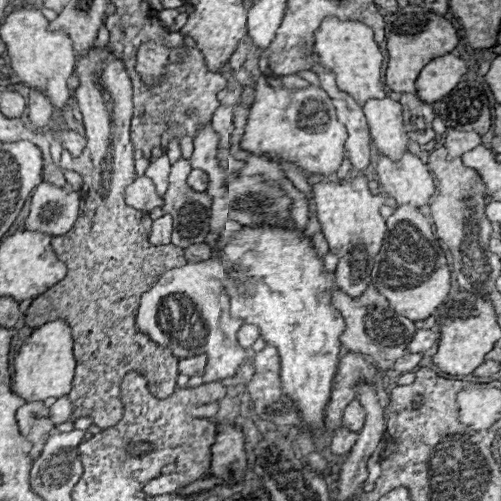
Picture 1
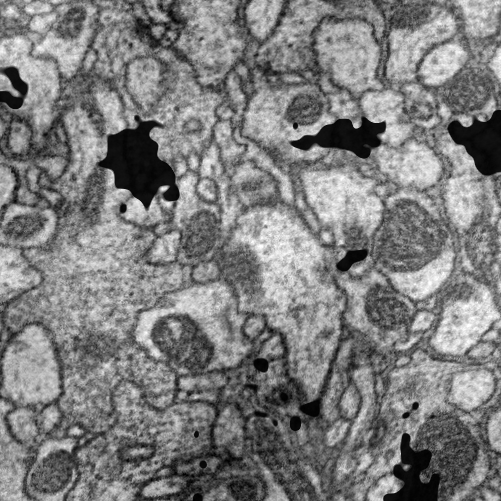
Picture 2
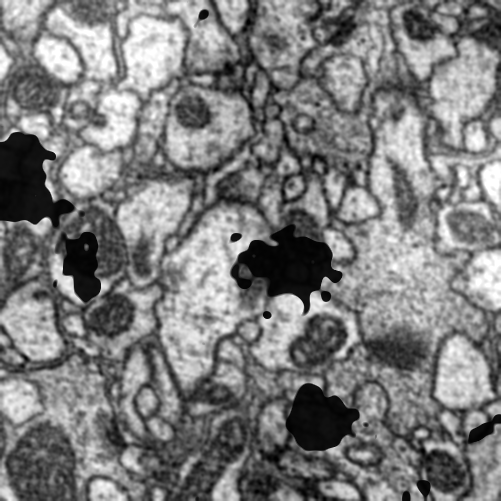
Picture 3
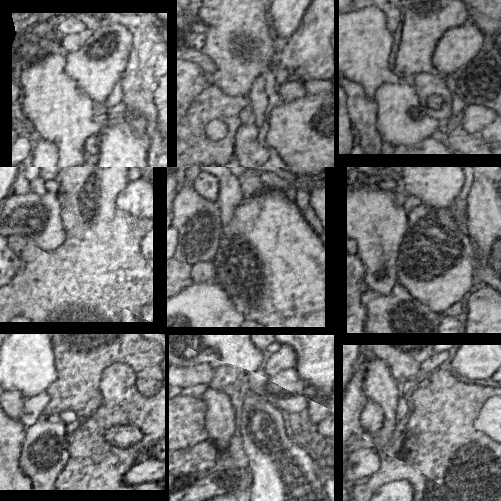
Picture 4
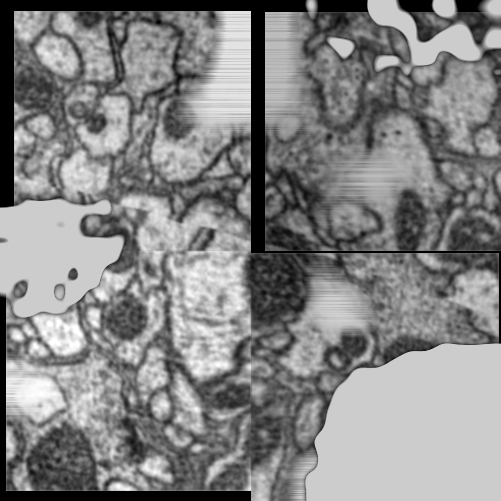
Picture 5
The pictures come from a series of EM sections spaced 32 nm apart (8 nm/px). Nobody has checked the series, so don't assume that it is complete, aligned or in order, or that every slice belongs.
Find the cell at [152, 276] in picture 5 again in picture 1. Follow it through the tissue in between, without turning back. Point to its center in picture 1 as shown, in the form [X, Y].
[352, 220]

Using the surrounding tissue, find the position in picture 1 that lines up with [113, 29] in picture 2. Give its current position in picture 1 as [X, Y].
[125, 10]

